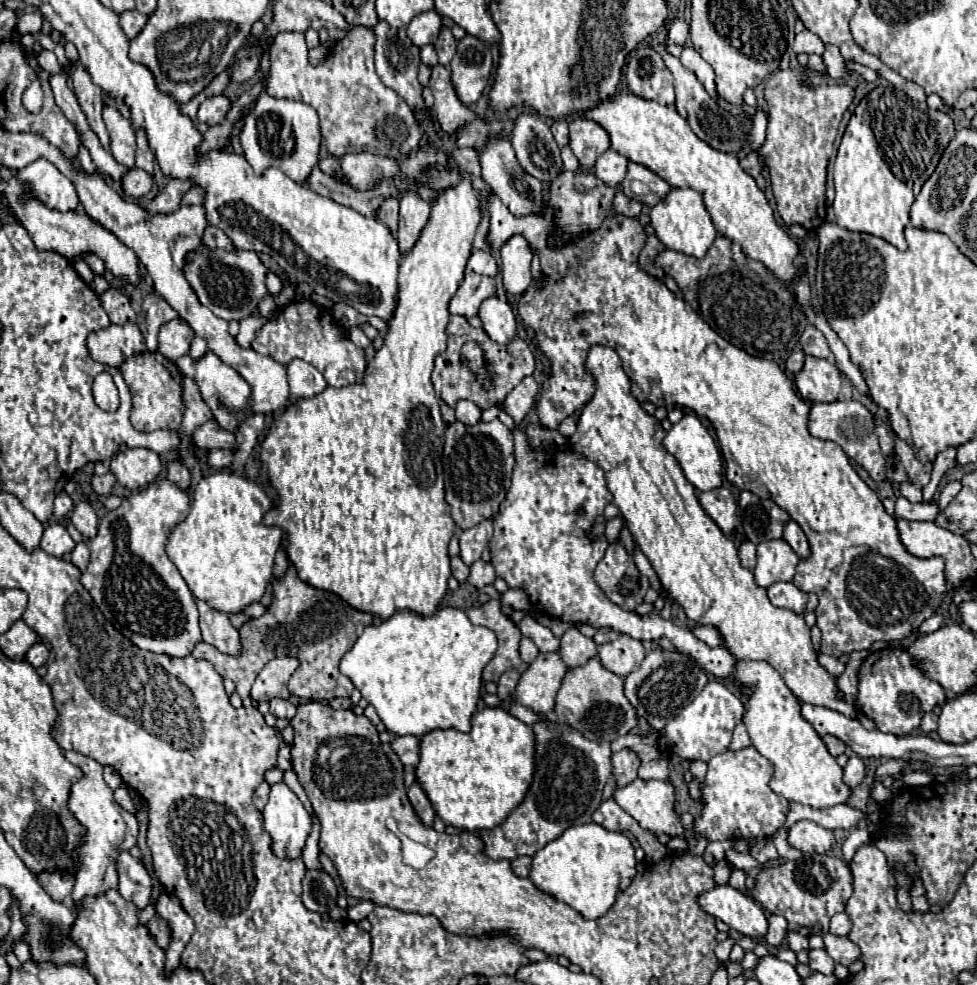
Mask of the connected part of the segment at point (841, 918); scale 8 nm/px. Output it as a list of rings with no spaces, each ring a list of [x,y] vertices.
[[[834,914],[832,920],[830,920],[830,934],[836,934],[836,936],[846,936],[852,928],[852,922],[846,914]]]

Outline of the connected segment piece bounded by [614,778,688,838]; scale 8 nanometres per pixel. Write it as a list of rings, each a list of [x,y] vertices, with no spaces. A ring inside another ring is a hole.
[[[636,778],[632,784],[618,788],[614,792],[614,800],[624,808],[632,818],[640,822],[642,828],[652,830],[654,834],[670,834],[678,838],[688,838],[688,832],[682,830],[680,816],[674,812],[674,786],[670,782],[660,782],[660,780],[640,780]]]

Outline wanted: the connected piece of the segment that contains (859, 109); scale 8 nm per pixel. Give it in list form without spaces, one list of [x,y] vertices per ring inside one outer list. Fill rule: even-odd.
[[[892,84],[876,86],[868,98],[862,98],[856,106],[838,148],[834,164],[836,224],[854,232],[874,234],[898,250],[904,250],[904,228],[910,222],[910,206],[916,200],[914,190],[920,190],[930,178],[952,138],[954,122],[948,114],[930,114],[928,106],[914,104],[912,98]],[[882,96],[890,98],[882,100]],[[902,164],[906,164],[906,176]]]

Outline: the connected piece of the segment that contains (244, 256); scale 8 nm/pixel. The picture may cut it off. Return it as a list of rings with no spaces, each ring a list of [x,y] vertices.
[[[198,248],[192,264],[186,264],[186,278],[194,288],[194,292],[198,294],[198,300],[206,308],[210,308],[216,316],[228,322],[242,320],[256,310],[258,300],[268,292],[264,286],[266,272],[268,268],[260,262],[254,250],[226,252],[226,250]]]

